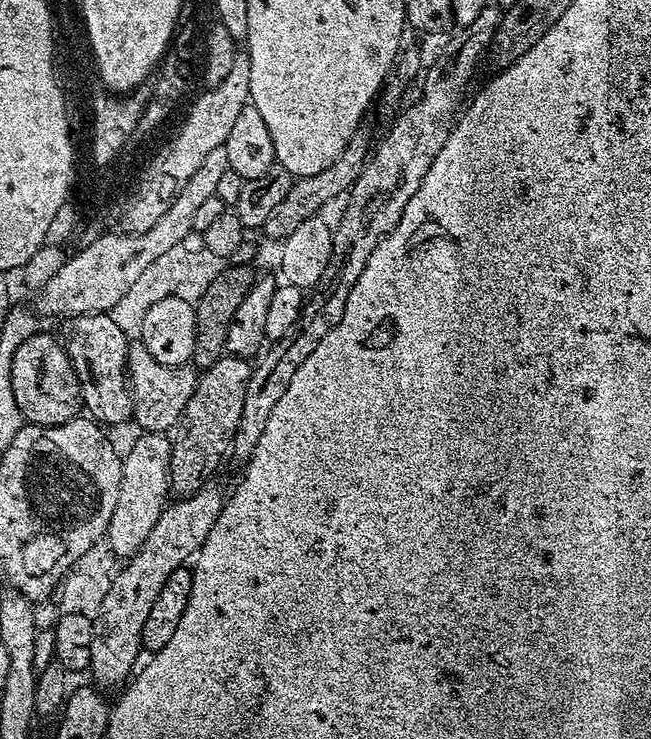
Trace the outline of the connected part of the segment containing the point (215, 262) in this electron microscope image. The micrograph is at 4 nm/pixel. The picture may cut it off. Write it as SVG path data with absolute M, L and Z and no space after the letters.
M187 243L179 244L178 246L174 246L173 249L169 249L169 252L163 253L161 257L157 257L152 265L149 265L149 268L141 273L141 276L137 281L126 290L126 294L122 296L121 301L119 301L109 312L109 316L111 316L113 321L117 323L118 328L126 334L129 341L134 342L140 339L143 319L146 318L147 311L150 310L150 307L154 306L156 302L160 302L163 298L174 296L182 298L183 301L196 303L200 300L202 294L206 292L207 287L210 286L210 282L214 280L224 267L223 257L211 254L210 251L206 251L203 248L196 247L196 249L190 248L189 246L190 245Z

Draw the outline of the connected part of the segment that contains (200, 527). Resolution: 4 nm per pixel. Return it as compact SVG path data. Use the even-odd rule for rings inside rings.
M209 482L193 496L177 499L175 501L177 504L175 502L169 503L165 507L164 513L158 518L158 522L154 522L154 530L150 530L150 538L146 538L146 542L125 563L128 565L125 568L123 565L117 571L114 582L110 586L110 591L107 592L98 614L92 621L93 633L92 645L90 646L92 666L90 676L97 680L95 683L101 689L109 690L108 688L116 687L116 689L119 689L129 683L130 677L137 667L136 659L139 658L140 652L142 653L140 631L146 623L146 617L150 615L150 606L154 606L159 592L162 591L162 585L166 583L166 578L170 578L170 574L174 574L174 570L185 567L200 551L200 547L206 542L206 538L210 538L210 532L214 530L214 522L218 522L218 514L222 514L226 499L225 493L220 493L214 484Z

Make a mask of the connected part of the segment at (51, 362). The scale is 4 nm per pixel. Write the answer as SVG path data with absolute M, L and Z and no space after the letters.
M37 330L26 342L22 342L14 354L12 385L18 410L29 424L41 424L49 428L77 419L79 412L76 411L81 411L80 383L68 351L57 337L55 340L44 330Z

